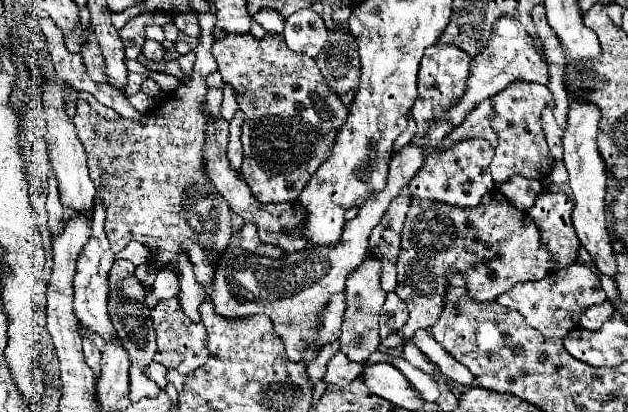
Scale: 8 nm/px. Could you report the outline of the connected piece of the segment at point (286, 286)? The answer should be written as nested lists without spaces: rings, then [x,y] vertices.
[[[405,145],[399,151],[393,153],[389,163],[389,177],[387,185],[381,193],[373,193],[369,201],[359,209],[357,217],[347,221],[343,227],[341,241],[337,245],[327,245],[321,249],[309,249],[305,247],[299,253],[283,255],[281,259],[269,259],[261,255],[251,255],[247,251],[233,251],[225,253],[221,257],[221,263],[215,271],[215,279],[211,287],[203,287],[193,277],[193,265],[185,253],[179,255],[179,267],[181,267],[181,293],[179,303],[185,311],[185,315],[191,321],[201,321],[199,305],[209,297],[215,305],[217,315],[229,317],[229,319],[241,319],[255,313],[265,313],[271,321],[275,331],[285,343],[285,351],[291,361],[301,361],[305,365],[311,365],[315,359],[315,351],[303,351],[307,341],[313,339],[315,327],[319,321],[319,311],[325,307],[331,295],[345,291],[347,275],[367,257],[367,243],[371,229],[381,221],[385,215],[389,203],[393,197],[401,193],[401,189],[411,181],[411,177],[417,175],[417,169],[421,169],[421,161],[425,161],[425,149],[421,145]]]

